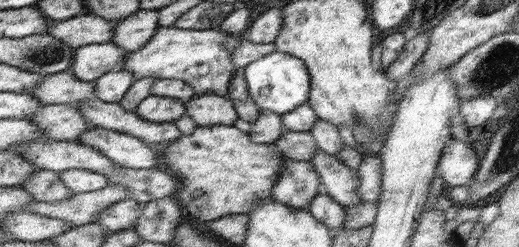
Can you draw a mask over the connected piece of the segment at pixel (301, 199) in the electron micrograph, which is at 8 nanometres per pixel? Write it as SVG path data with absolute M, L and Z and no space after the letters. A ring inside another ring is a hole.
M287 157L272 186L272 198L296 210L308 209L310 200L323 192L320 175L310 161L294 161Z

